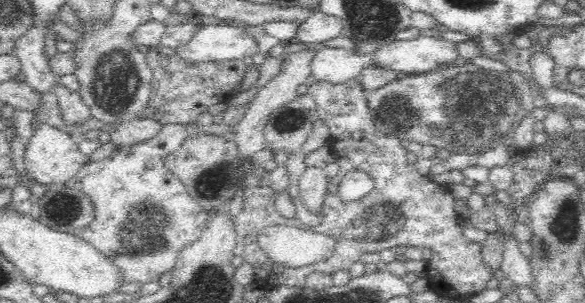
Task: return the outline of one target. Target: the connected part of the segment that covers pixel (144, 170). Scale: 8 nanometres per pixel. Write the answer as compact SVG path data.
M197 121L193 124L165 124L157 136L145 142L119 148L113 156L108 156L105 160L87 160L75 172L75 176L65 182L67 187L85 192L95 205L93 220L87 226L74 228L73 233L111 257L123 269L125 284L159 281L163 272L173 268L179 251L193 244L203 230L206 218L203 205L190 196L187 186L169 172L165 164L167 156L199 134L202 134L202 128Z

